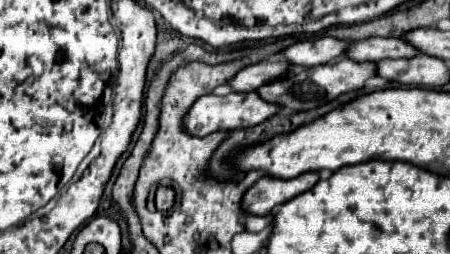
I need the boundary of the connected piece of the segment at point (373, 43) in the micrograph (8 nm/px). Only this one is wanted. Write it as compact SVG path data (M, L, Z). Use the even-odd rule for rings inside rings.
M370 37L364 41L350 43L346 57L356 61L382 61L382 59L398 59L398 57L416 57L418 51L404 39L394 37Z

